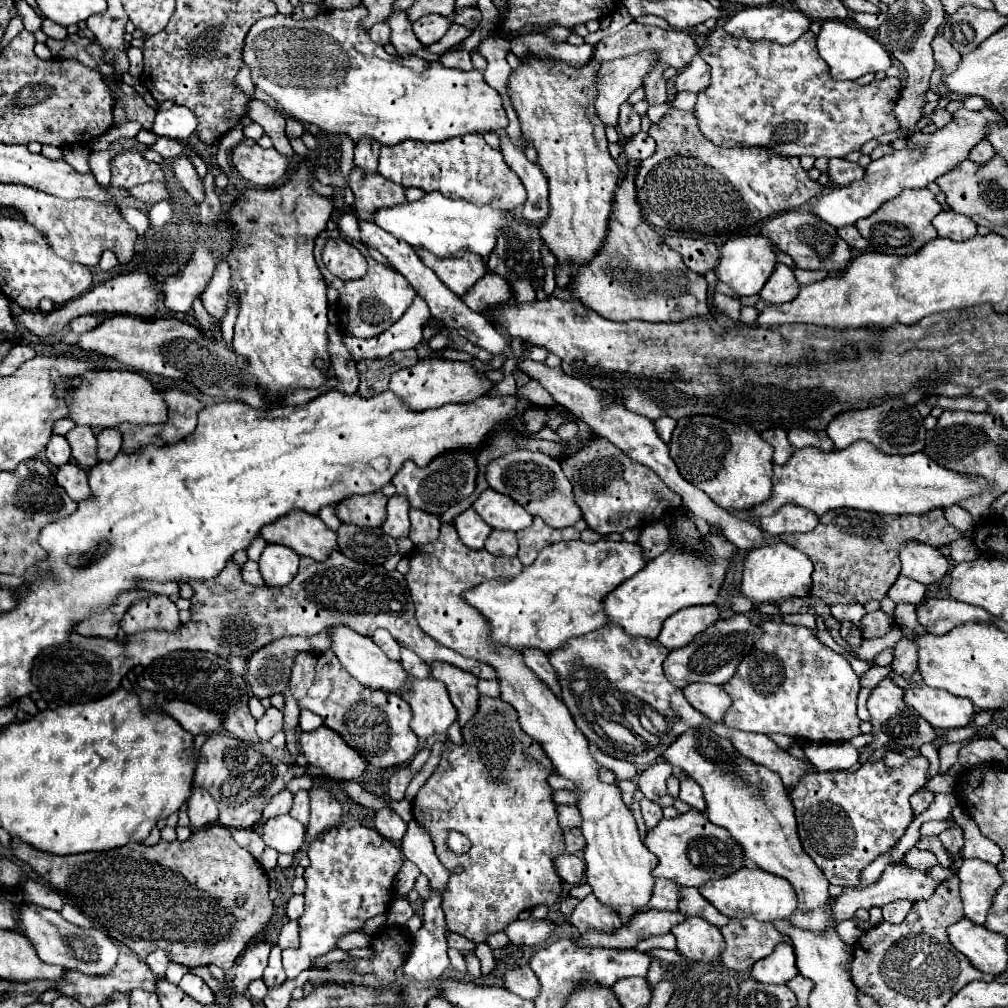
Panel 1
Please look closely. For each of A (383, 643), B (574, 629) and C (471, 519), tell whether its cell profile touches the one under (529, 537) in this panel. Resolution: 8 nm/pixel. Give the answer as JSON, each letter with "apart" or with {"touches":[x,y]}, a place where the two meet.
{"A":"apart","B":{"touches":[549,545]},"C":"apart"}

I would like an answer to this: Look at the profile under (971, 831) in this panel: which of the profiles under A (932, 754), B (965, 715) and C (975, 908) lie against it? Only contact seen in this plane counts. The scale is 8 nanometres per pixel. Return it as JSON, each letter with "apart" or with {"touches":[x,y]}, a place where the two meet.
{"A":"apart","B":"apart","C":{"touches":[981,860]}}

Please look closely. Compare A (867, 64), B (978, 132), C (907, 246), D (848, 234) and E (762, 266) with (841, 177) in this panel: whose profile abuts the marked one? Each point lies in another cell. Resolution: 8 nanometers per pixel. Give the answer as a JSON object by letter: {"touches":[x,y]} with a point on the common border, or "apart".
{"A":"apart","B":{"touches":[853,182]},"C":"apart","D":"apart","E":"apart"}

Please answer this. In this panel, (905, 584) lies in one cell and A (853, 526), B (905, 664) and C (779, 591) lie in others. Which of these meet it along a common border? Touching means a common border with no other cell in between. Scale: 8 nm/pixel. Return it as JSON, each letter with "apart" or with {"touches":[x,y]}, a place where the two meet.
{"A":{"touches":[892,585]},"B":"apart","C":"apart"}

